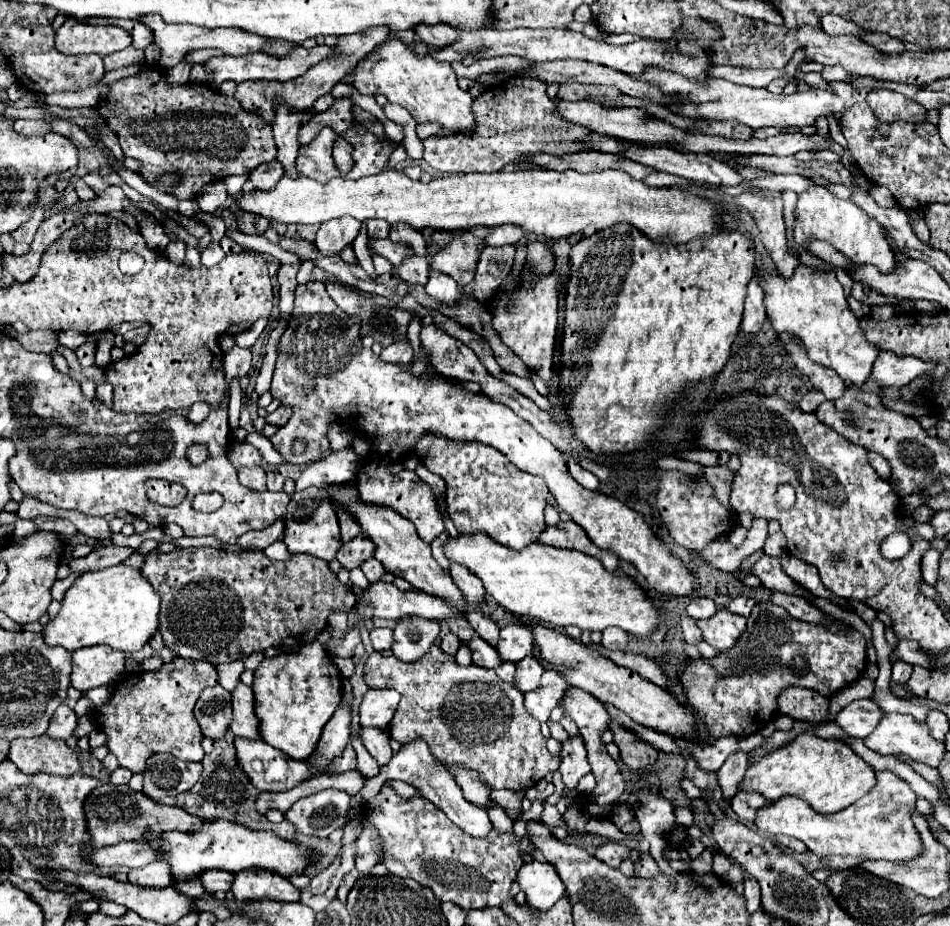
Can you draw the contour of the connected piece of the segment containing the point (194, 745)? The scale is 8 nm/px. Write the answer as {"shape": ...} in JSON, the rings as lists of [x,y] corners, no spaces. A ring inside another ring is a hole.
{"shape":[[[175,657],[163,663],[161,669],[149,673],[135,673],[115,685],[109,703],[97,707],[95,719],[99,729],[109,737],[109,751],[117,757],[119,765],[141,773],[145,761],[159,751],[173,753],[183,761],[201,761],[201,729],[195,721],[193,707],[205,687],[217,685],[217,669],[207,660]]]}

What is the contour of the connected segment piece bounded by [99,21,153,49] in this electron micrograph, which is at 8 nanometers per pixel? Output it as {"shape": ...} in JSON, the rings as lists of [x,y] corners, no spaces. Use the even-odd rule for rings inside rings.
{"shape":[[[99,21],[99,23],[113,23],[127,29],[133,39],[133,47],[137,49],[145,49],[149,43],[153,43],[153,31],[141,21]]]}

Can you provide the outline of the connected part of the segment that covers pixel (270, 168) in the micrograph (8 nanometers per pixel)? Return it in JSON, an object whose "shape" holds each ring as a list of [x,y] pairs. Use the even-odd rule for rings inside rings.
{"shape":[[[271,161],[271,163],[263,163],[257,169],[253,169],[251,175],[249,175],[249,179],[251,179],[251,183],[253,183],[255,189],[271,191],[271,187],[275,185],[275,181],[279,181],[281,171],[283,171],[283,167],[277,161]]]}

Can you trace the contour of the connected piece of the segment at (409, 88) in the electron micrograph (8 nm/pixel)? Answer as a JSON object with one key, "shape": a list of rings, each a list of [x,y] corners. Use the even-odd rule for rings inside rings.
{"shape":[[[385,41],[379,47],[379,53],[375,53],[375,57],[369,57],[367,61],[359,61],[357,69],[353,75],[347,77],[355,89],[361,95],[385,95],[391,103],[397,103],[401,107],[405,107],[415,123],[439,123],[443,129],[451,129],[453,133],[461,133],[465,137],[469,137],[477,125],[475,115],[471,111],[473,105],[473,97],[459,89],[457,85],[457,75],[453,73],[449,63],[439,63],[433,57],[415,57],[415,53],[411,53],[411,49],[407,49],[407,45],[399,45],[399,41]]]}

